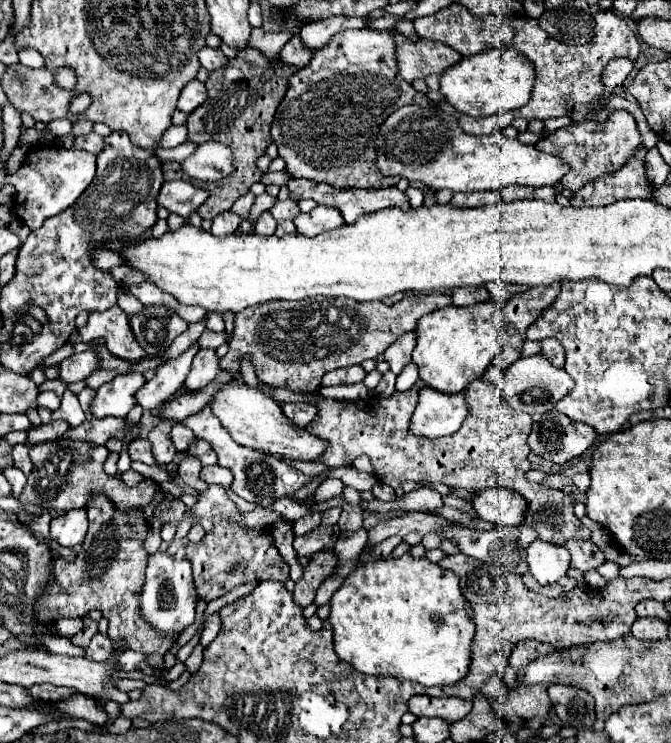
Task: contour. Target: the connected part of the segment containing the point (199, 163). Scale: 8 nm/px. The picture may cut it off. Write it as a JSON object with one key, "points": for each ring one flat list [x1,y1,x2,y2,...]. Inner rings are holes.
{"points":[[220,142,200,144,182,164,182,170,196,180,222,180,232,172,232,150]]}

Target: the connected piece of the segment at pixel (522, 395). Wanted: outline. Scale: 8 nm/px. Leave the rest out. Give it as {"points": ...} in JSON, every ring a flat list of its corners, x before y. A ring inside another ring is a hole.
{"points":[[536,354,530,358,518,358,506,370,502,398,510,408,536,416,536,414,550,412,556,406,556,402,560,398,564,398,572,388,574,388,574,380,570,378,570,374,564,368,558,368,558,366,550,364,542,354]]}

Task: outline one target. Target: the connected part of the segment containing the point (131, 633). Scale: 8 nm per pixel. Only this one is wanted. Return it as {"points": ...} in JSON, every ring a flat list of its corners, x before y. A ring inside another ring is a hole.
{"points":[[96,494,90,498,86,512,90,528,82,542,82,550,78,552,76,562,64,562,62,558,54,560,56,578,44,592,50,598,50,606,40,606,38,598,38,620,54,622,62,616,86,616,90,610,98,608,110,622,110,632,120,632,110,634,114,646,120,646,122,650,136,650,146,656,164,656,174,640,164,640,160,634,154,634,154,630,138,614,138,596,144,586,144,570,148,562,148,552,144,550,144,540,148,532,146,516,142,514,142,510,118,512,110,500]]}

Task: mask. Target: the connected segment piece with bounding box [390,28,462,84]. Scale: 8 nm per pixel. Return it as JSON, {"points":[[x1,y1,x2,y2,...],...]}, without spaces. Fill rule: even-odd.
{"points":[[390,30,396,42,396,62,398,72,406,82,424,80,430,74,444,74,444,70,452,68,462,60,462,56,452,50,448,44,440,44,428,38,412,40,398,30]]}

